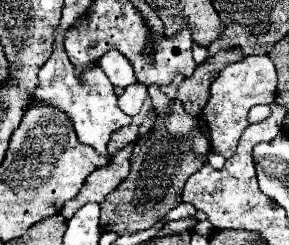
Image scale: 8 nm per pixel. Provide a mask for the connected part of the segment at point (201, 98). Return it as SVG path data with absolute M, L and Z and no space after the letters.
M229 48L229 52L217 52L217 56L207 58L207 62L199 64L195 68L195 74L185 78L179 86L177 92L177 100L183 102L185 110L197 118L201 108L205 106L207 98L209 98L209 86L213 82L213 76L217 76L227 64L241 60L245 54L241 52L241 48Z

